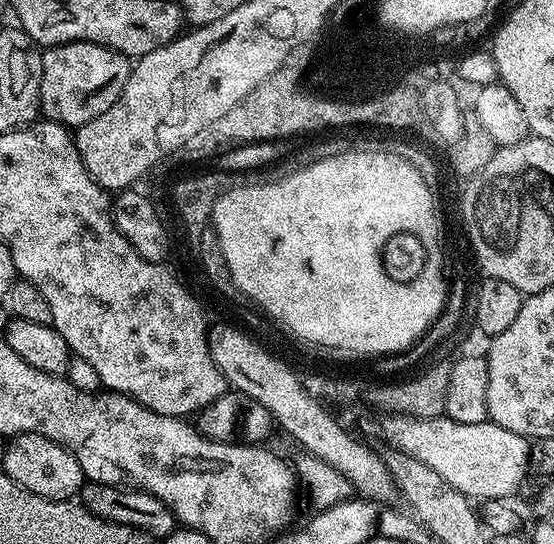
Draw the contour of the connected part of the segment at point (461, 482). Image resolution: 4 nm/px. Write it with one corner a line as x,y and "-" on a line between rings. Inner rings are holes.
395,416
390,419
391,422
385,426
385,438
391,445
396,446
401,452
409,452
409,456
413,456
417,460
421,460
421,464
429,464
429,468
433,468
433,472
438,472
441,475
441,480
445,480
449,484
453,484
457,488
457,492
467,495
472,500
486,500
486,499
510,499
510,494
514,495
522,484
523,479
529,474
529,467
531,464
531,448
532,443
526,438
522,438
517,432
509,432
509,428
501,428
497,423
490,420
482,422
481,424
457,424
452,418
405,418
402,416

